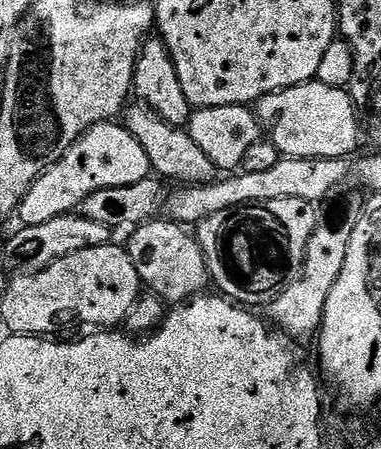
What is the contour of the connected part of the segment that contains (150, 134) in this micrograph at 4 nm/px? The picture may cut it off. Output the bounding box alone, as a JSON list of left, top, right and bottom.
[123,102,215,186]

